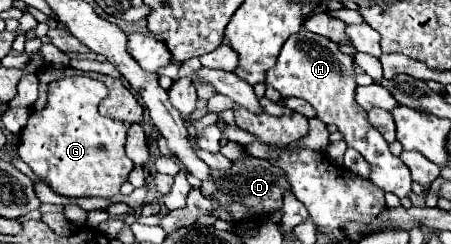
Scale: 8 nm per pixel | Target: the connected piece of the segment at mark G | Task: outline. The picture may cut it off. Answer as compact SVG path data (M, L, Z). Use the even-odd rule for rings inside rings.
M86 74L50 82L44 110L32 112L20 132L20 158L60 196L114 196L134 168L124 152L128 126L98 114L98 104L107 93L100 80Z

